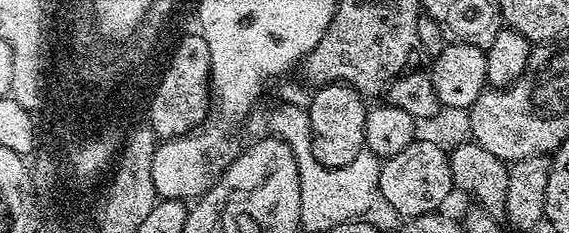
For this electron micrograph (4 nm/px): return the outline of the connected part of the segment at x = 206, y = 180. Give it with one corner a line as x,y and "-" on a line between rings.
200,129
181,135
178,139
166,139
153,154
151,177
161,199
196,201
225,174
239,154
235,131
209,131

